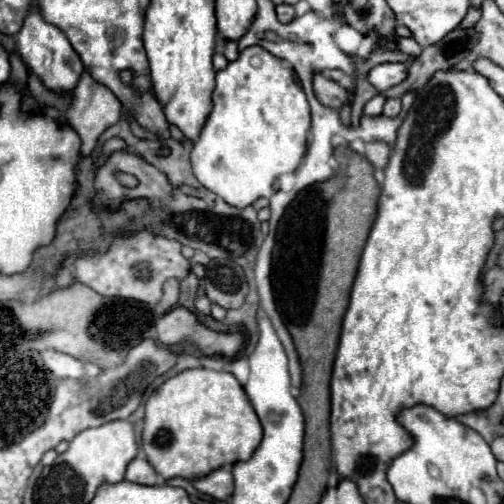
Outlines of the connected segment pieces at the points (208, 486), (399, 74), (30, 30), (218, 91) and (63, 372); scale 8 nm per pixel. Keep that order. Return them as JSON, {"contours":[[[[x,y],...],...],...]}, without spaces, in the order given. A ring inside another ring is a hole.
{"contours":[[[[218,468],[208,476],[194,480],[194,488],[204,494],[210,494],[216,500],[226,500],[232,496],[232,472]]],[[[380,64],[370,70],[368,78],[378,92],[384,92],[406,80],[406,76],[408,76],[408,68],[404,68],[404,64]]],[[[32,8],[28,18],[24,20],[22,30],[16,34],[16,52],[22,58],[24,66],[30,72],[34,72],[42,80],[42,84],[52,92],[74,90],[74,86],[78,84],[78,80],[82,76],[82,70],[84,70],[78,54],[72,50],[64,32],[60,28],[44,22],[36,8]]],[[[250,46],[242,50],[234,62],[230,62],[224,70],[216,74],[212,110],[190,152],[194,176],[210,192],[216,192],[220,198],[236,208],[246,208],[262,196],[270,198],[274,192],[278,192],[278,178],[282,174],[294,172],[302,156],[306,154],[308,128],[310,106],[302,86],[296,82],[292,68],[262,46]]],[[[44,350],[42,360],[50,368],[50,372],[58,378],[78,378],[78,376],[82,376],[82,362],[76,360],[70,354],[56,352],[56,350]]]]}

